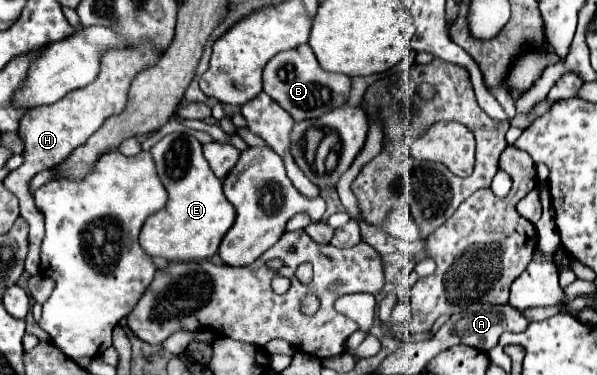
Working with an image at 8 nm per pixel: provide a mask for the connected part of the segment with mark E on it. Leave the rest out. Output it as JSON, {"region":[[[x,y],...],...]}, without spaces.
{"region":[[[166,134],[150,148],[156,160],[158,176],[168,190],[168,204],[152,214],[140,232],[140,248],[150,258],[166,258],[168,262],[204,260],[218,252],[224,234],[232,228],[236,208],[222,192],[222,180],[212,174],[210,164],[202,154],[202,144],[190,134]]]}

